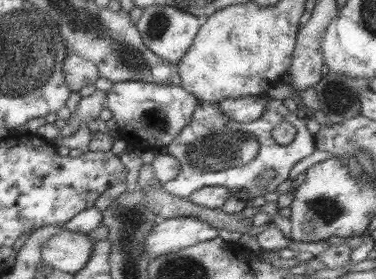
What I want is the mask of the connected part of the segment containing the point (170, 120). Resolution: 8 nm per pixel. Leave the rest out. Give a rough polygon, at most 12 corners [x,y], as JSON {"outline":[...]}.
{"outline":[[114,82],[105,107],[130,150],[165,147],[199,101],[181,86]]}

